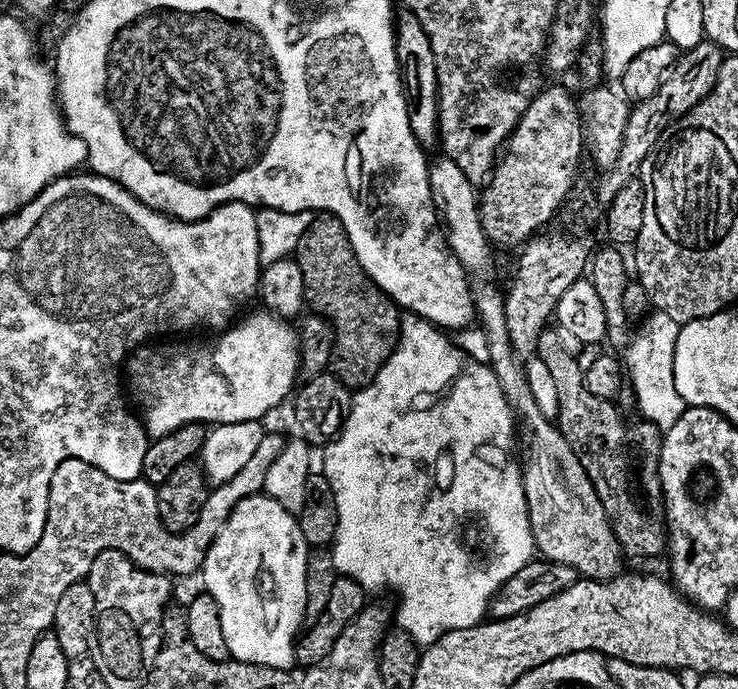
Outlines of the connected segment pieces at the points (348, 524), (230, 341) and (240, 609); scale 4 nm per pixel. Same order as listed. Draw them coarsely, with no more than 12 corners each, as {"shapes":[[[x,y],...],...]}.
{"shapes":[[[401,315],[322,471],[417,645],[534,558],[514,412]],[[271,311],[212,348],[141,346],[126,388],[149,437],[263,421],[300,338]],[[274,498],[234,506],[203,591],[231,659],[291,669],[310,545]]]}

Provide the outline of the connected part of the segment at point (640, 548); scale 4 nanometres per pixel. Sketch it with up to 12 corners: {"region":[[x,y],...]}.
{"region":[[559,331],[554,423],[621,549],[661,555],[661,429],[590,394]]}

